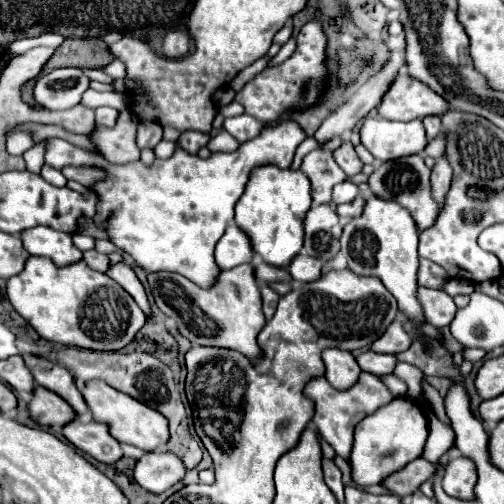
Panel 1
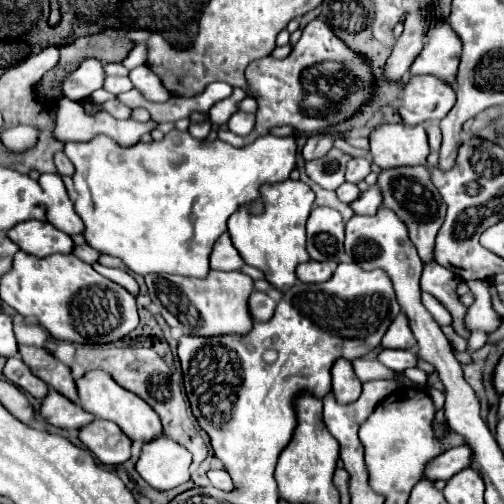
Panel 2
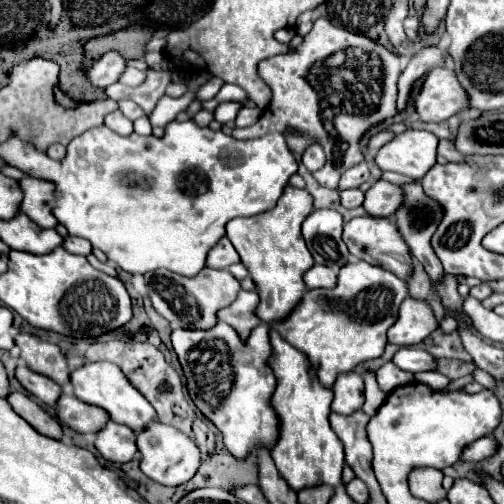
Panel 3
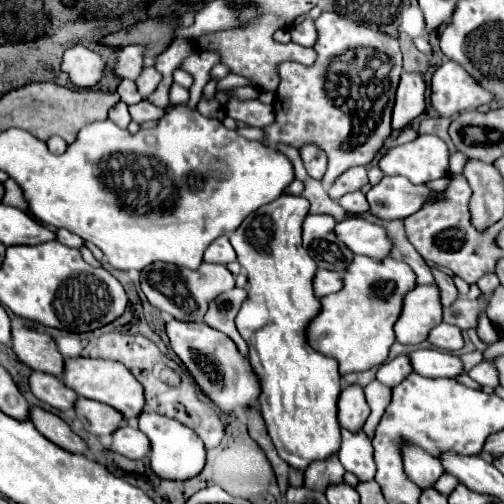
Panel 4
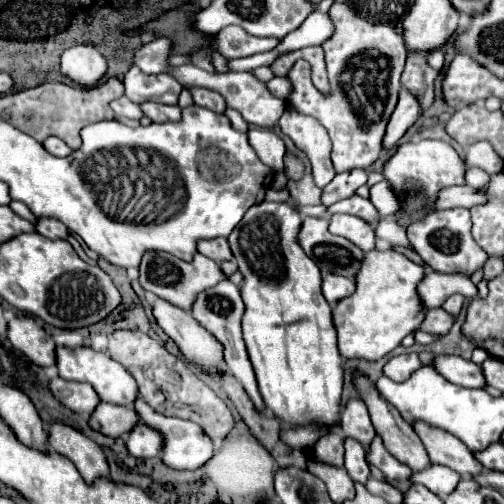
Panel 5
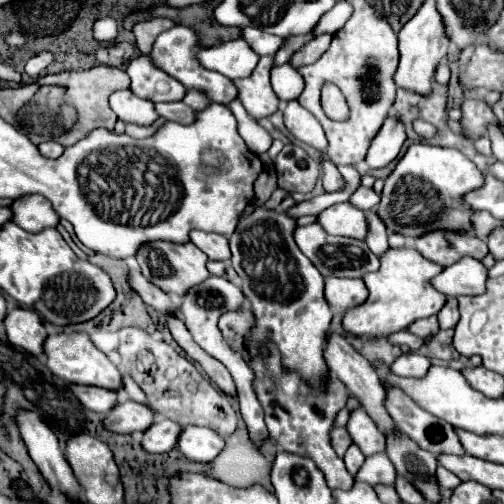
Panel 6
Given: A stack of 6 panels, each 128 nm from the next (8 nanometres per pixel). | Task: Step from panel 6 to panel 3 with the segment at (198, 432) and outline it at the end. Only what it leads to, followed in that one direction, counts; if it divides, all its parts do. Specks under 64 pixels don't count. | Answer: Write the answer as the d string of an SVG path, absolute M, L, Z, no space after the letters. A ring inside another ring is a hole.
M158 420L148 424L148 428L144 428L138 434L138 448L142 454L142 462L140 462L142 472L154 482L164 486L180 486L188 482L196 474L202 462L200 450L190 436L186 436L178 428L172 428L170 424L160 424Z

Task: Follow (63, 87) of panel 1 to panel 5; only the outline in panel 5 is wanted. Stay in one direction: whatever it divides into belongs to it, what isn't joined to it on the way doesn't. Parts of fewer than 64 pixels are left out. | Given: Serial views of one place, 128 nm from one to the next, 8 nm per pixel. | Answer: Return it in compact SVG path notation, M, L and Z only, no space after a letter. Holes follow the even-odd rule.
M160 36L154 42L134 52L134 64L140 66L140 70L146 74L168 72L170 70L170 64L168 64L170 50L172 50L172 40Z

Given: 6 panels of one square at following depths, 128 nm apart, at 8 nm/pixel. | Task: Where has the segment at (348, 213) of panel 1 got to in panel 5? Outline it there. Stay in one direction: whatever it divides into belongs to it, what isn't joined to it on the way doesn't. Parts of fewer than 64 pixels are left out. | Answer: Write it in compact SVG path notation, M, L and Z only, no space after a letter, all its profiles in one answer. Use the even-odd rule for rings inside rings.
M386 180L374 184L370 188L370 200L376 206L376 210L380 212L380 216L396 216L400 210L400 202L396 198L396 194L390 190L390 184ZM450 186L438 194L438 202L434 204L436 210L446 208L472 208L476 204L484 204L488 198L482 190L470 186Z

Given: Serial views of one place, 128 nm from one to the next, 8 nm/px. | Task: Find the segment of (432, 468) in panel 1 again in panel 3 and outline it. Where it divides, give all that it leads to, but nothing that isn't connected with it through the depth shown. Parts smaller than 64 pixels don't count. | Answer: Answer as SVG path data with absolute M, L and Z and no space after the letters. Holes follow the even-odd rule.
M484 436L484 438L478 438L476 442L472 442L472 444L464 450L462 460L480 462L480 460L490 458L496 450L498 450L498 440L496 440L494 436Z

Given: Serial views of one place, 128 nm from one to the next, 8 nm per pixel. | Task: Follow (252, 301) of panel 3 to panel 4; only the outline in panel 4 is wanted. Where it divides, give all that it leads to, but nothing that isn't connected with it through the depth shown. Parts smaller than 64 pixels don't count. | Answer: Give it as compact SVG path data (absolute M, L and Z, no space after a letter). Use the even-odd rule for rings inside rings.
M234 286L232 290L222 292L220 296L216 296L216 300L212 300L212 304L208 304L208 312L204 316L204 322L208 326L212 326L214 330L220 330L226 336L230 336L234 340L234 344L238 346L238 352L242 356L248 356L248 346L234 326L234 318L236 318L244 300L246 300L244 288Z

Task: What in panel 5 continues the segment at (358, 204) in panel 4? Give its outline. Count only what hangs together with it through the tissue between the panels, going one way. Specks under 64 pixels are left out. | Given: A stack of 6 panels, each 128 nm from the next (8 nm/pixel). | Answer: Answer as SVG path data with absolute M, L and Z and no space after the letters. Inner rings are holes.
M356 194L350 196L350 198L346 198L346 200L340 200L340 202L336 202L334 206L327 208L327 213L330 216L336 214L336 212L354 214L354 216L366 220L366 222L372 224L372 226L376 226L376 224L378 224L378 218L380 218L378 212L376 212L376 208L372 206L372 202L366 200L366 198L360 198L360 196L356 196Z

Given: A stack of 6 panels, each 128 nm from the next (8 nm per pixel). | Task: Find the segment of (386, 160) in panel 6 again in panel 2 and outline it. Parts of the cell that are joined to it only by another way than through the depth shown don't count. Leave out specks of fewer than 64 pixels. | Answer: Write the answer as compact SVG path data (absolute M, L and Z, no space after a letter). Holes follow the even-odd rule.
M436 22L428 32L424 50L416 56L410 66L412 74L434 74L444 78L454 86L458 64L460 64L462 44L456 40L456 34L448 26L448 22Z

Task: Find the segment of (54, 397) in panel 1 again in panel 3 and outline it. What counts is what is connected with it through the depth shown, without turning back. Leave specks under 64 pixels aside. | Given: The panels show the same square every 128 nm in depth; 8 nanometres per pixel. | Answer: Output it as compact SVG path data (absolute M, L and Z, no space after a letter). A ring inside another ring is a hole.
M62 394L58 400L58 420L80 434L96 434L110 420L100 406L84 404L76 396Z

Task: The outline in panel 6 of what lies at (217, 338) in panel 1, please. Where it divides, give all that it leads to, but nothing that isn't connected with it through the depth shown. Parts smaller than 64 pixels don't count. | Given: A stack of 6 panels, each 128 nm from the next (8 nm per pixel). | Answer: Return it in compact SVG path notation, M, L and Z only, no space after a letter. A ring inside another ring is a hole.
M154 240L154 242L140 246L140 250L136 252L136 260L140 264L142 274L148 280L152 280L152 284L156 284L164 292L176 294L176 296L184 296L188 292L188 288L192 288L194 284L200 284L202 280L206 280L210 276L210 272L206 268L208 256L200 248L196 248L192 242L172 244L172 242Z

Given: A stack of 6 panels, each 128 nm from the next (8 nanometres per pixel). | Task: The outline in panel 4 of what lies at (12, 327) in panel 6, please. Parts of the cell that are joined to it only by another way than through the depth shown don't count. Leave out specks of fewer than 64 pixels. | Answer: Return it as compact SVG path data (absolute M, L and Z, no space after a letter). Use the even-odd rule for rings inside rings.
M30 328L12 330L12 350L18 358L38 372L48 372L56 378L64 372L64 358L56 348L56 342L44 334Z

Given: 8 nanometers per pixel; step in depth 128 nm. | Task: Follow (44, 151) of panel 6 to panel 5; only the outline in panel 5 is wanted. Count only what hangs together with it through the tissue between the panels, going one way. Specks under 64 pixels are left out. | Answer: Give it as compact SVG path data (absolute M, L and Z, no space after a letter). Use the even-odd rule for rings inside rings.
M46 138L42 142L42 146L52 154L52 156L68 156L72 150L66 146L66 142L62 142L60 138Z

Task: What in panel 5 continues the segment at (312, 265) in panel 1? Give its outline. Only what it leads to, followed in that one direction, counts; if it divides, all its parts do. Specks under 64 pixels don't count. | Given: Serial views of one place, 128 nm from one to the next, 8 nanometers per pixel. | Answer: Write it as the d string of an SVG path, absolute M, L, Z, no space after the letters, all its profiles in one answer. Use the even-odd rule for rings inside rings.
M326 274L322 278L322 292L324 298L328 300L330 306L336 306L336 300L342 300L344 296L350 296L352 290L356 290L356 282L344 276L336 276L336 274Z

